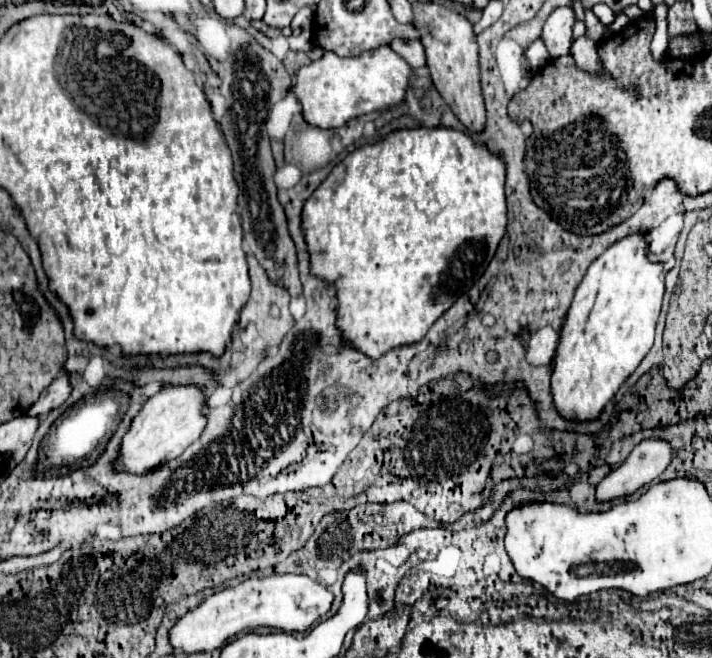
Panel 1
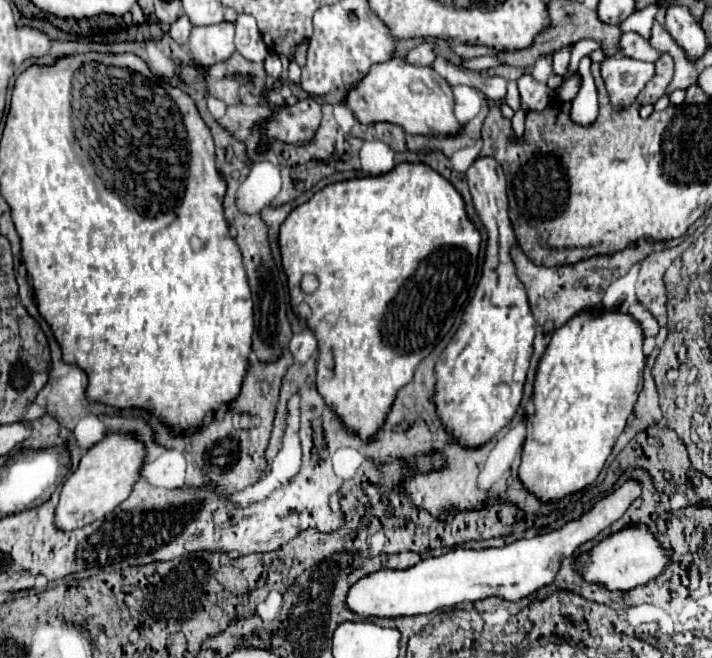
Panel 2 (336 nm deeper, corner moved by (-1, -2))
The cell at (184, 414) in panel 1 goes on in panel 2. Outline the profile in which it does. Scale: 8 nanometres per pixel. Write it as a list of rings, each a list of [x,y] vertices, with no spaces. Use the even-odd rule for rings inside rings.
[[[108,432],[98,444],[94,444],[82,456],[78,470],[64,482],[60,504],[56,508],[56,526],[60,530],[70,532],[112,512],[132,494],[134,484],[142,476],[144,456],[146,456],[146,444],[134,438],[132,432],[128,434]]]

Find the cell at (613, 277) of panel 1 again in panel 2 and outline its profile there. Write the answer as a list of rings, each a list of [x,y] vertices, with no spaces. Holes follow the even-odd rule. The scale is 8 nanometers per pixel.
[[[590,308],[590,312],[578,312],[574,320],[568,320],[562,328],[558,328],[552,334],[552,340],[536,372],[534,382],[536,412],[528,418],[526,424],[526,442],[520,464],[520,480],[534,496],[538,496],[544,502],[554,502],[564,498],[566,494],[582,490],[584,486],[588,486],[598,478],[638,398],[642,370],[646,364],[642,342],[644,332],[638,320],[620,310]]]

